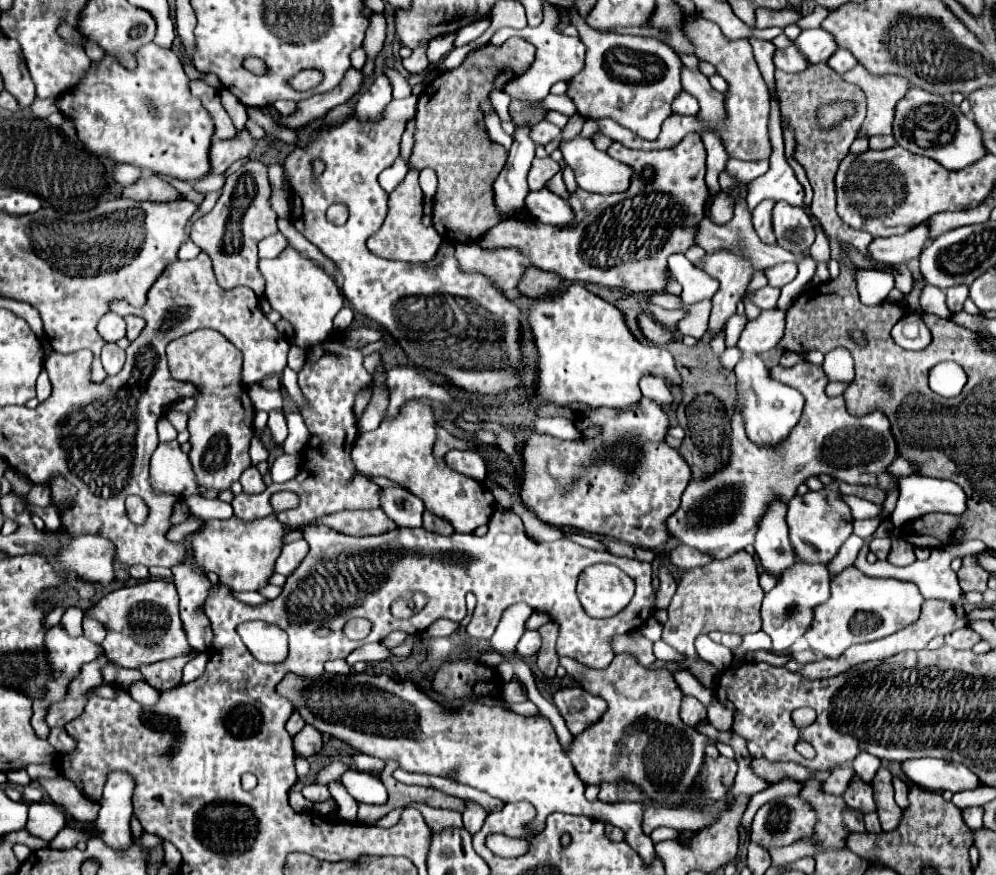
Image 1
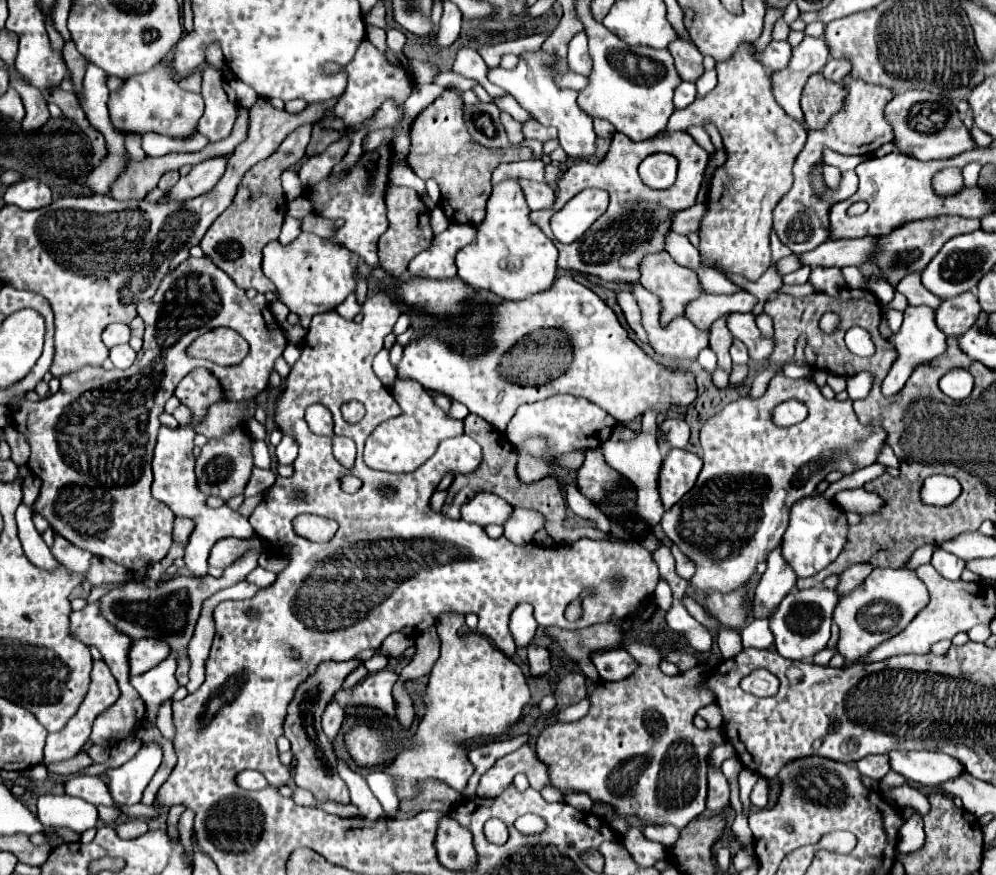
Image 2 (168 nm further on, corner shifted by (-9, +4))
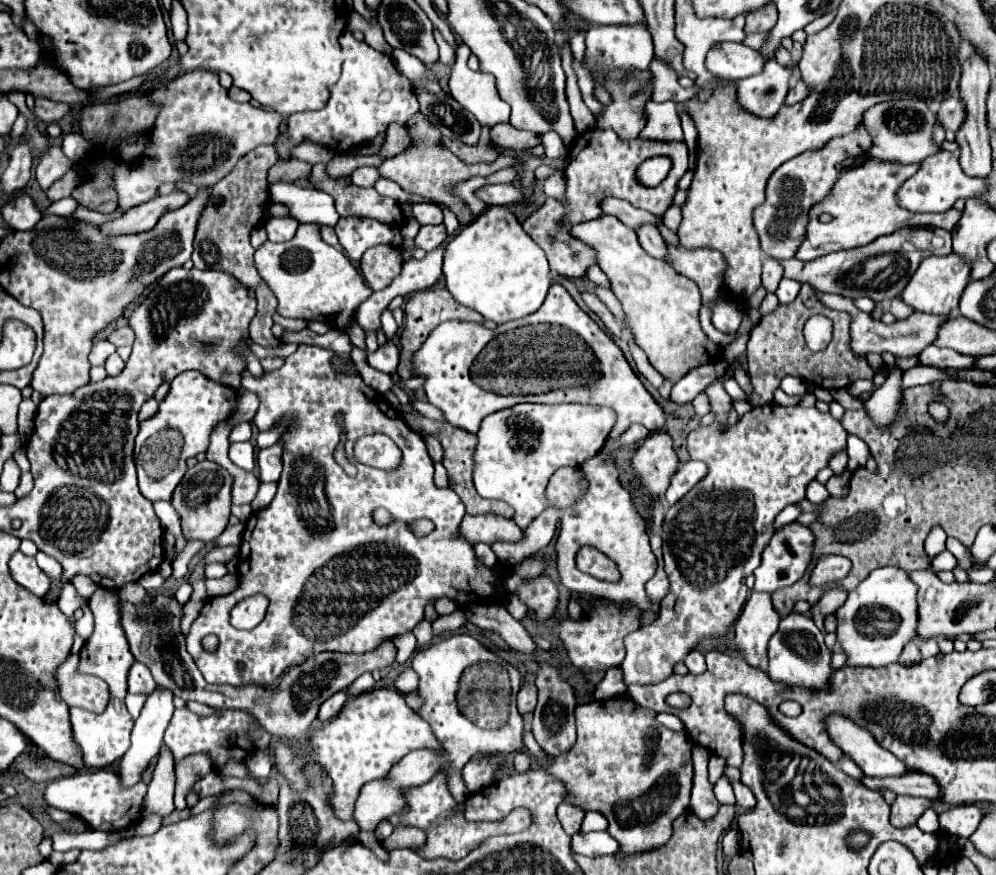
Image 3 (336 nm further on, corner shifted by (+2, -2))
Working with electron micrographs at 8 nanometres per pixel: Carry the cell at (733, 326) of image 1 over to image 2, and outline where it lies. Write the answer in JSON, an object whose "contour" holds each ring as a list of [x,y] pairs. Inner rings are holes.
{"contour":[[[738,341],[732,343],[730,355],[732,355],[732,361],[734,361],[736,365],[746,365],[748,359],[750,359],[750,357],[748,357],[748,351],[746,351],[746,345],[744,345],[744,343],[738,343]]]}

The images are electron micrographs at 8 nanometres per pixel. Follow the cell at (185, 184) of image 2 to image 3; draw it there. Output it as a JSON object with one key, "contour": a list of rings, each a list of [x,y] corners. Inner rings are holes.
{"contour":[[[173,191],[169,195],[163,195],[163,197],[153,197],[151,201],[143,203],[143,205],[137,205],[135,209],[129,209],[123,217],[111,221],[111,223],[105,223],[101,225],[101,229],[105,233],[139,233],[139,231],[147,231],[151,229],[157,219],[171,211],[171,209],[179,209],[183,203],[189,201],[189,195],[185,191]]]}

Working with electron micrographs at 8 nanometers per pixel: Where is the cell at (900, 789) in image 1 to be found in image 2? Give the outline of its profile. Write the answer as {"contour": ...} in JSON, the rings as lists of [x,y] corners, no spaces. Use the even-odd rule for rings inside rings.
{"contour":[[[916,811],[898,833],[896,841],[896,853],[898,855],[910,855],[914,851],[920,851],[924,845],[924,829],[922,829],[922,815]]]}

